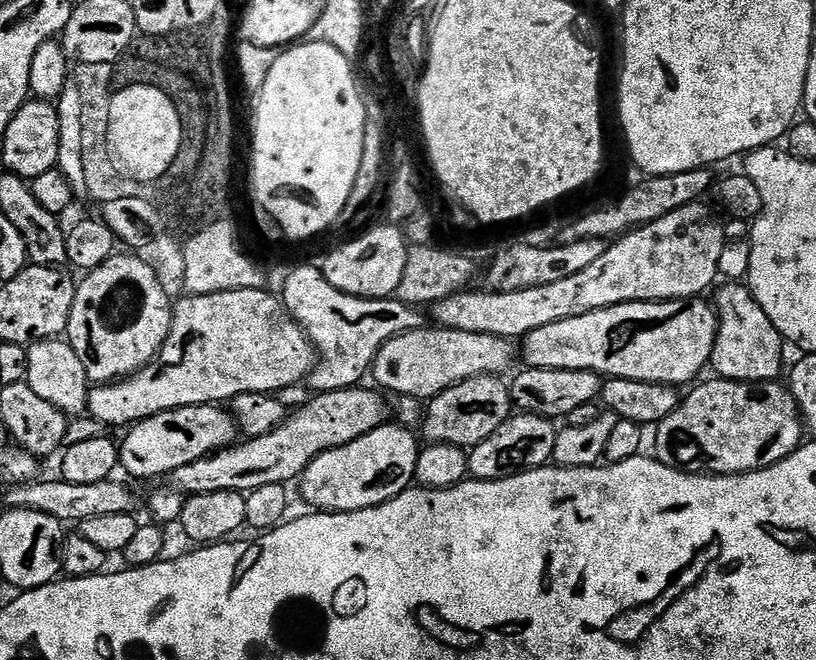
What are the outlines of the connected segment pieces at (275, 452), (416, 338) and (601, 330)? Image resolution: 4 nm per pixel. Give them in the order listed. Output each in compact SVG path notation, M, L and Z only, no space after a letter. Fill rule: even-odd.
M364 387L313 395L309 404L302 405L293 416L291 413L283 424L270 430L270 434L253 436L245 439L245 444L237 442L230 448L198 458L198 462L190 462L190 466L182 466L174 473L175 487L188 496L214 494L218 490L247 494L258 490L258 486L287 485L288 480L299 481L306 466L310 466L316 456L338 446L346 446L385 423L381 398Z
M439 326L413 328L411 332L390 338L390 342L378 350L372 359L370 376L391 394L414 396L421 402L427 402L450 386L469 380L472 376L504 374L512 364L512 347L501 336L466 334L462 330Z
M704 298L690 300L639 300L629 304L610 306L582 314L578 318L566 318L562 322L550 322L550 326L538 326L522 338L524 344L524 364L530 368L550 370L590 370L601 378L630 378L638 382L658 382L659 384L691 385L703 368L712 362L712 351L716 345L716 335L720 317L716 309Z

